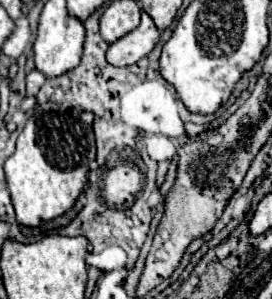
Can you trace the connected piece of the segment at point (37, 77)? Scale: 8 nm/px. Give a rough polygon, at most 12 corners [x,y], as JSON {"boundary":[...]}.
{"boundary":[[34,69],[26,75],[26,95],[36,97],[46,77]]}

